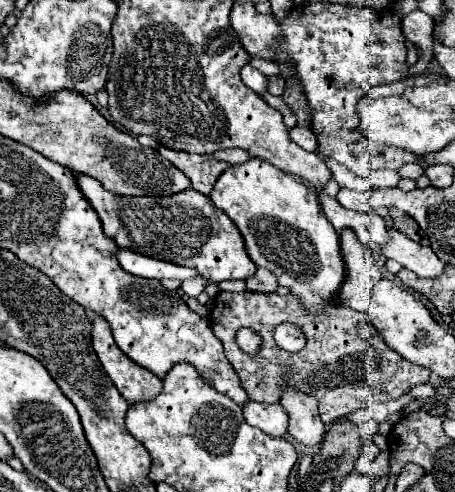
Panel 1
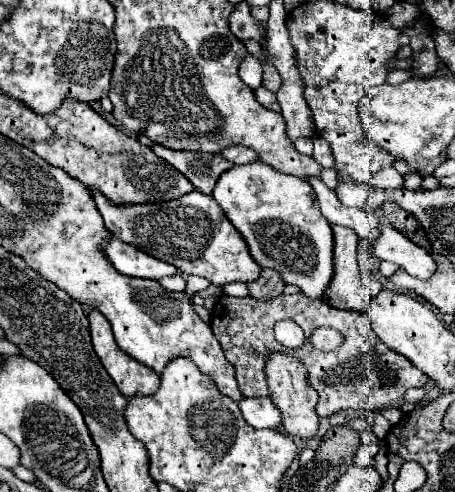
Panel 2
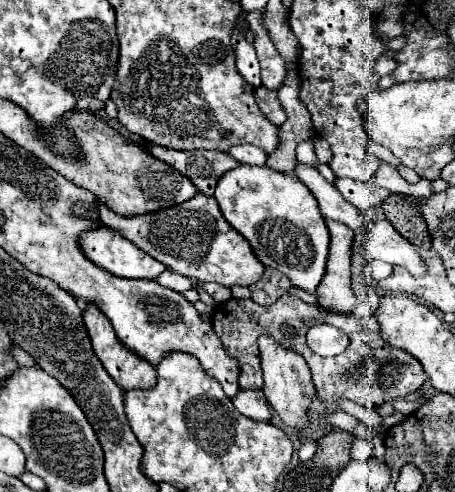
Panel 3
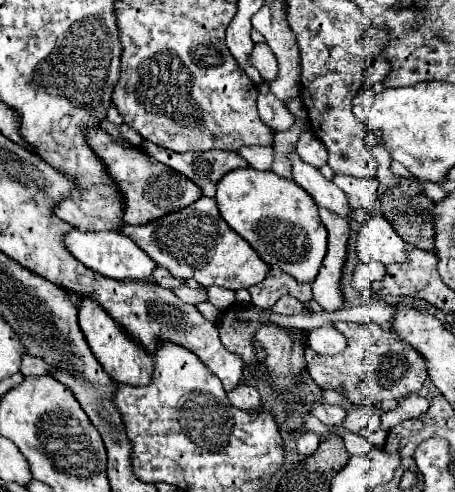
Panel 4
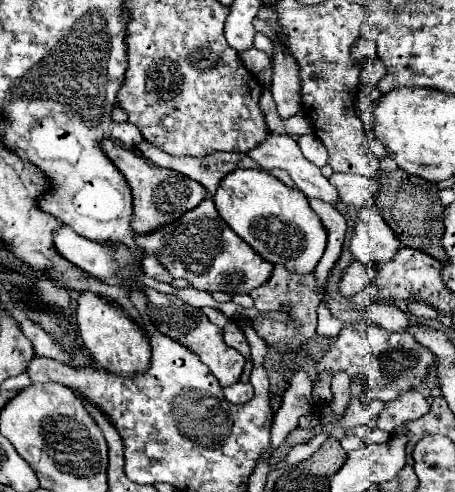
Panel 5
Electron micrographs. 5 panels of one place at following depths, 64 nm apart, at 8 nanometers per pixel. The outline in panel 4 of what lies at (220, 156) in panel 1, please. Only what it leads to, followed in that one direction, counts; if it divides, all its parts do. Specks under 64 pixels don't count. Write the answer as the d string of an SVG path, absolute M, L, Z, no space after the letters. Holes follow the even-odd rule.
M246 146L246 148L240 148L238 154L256 170L270 170L274 162L272 146Z

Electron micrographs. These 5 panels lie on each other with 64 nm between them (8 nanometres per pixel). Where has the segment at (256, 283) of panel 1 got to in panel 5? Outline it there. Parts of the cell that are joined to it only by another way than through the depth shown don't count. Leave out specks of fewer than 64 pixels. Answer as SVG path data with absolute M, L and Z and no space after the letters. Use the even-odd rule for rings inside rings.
M276 264L272 270L272 276L258 288L250 292L254 306L258 310L282 310L284 304L288 304L286 312L296 318L294 324L280 324L272 322L270 318L254 318L254 330L258 336L270 344L276 346L278 352L298 352L302 344L306 344L310 338L316 336L316 308L320 304L320 298L316 294L316 278L314 274L308 276L296 276L294 272L288 272L282 264Z

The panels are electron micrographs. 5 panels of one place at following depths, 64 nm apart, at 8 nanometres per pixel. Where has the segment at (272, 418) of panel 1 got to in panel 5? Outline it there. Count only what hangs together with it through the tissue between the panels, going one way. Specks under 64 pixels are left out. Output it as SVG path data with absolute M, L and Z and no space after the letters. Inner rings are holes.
M236 382L228 388L224 388L224 396L226 400L230 400L232 404L246 404L248 400L254 398L254 388L252 384L244 384L244 382Z

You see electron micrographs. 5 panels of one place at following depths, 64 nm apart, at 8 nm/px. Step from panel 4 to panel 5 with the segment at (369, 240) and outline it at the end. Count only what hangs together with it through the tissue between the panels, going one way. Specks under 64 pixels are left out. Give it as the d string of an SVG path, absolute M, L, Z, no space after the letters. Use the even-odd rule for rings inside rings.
M362 208L358 224L354 228L350 250L362 264L390 262L400 248L400 240L392 228L384 222L376 208Z

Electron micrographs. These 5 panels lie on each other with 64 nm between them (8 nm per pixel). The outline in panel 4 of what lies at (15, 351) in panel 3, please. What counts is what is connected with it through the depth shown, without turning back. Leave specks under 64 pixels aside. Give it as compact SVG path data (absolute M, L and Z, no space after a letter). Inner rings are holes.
M22 356L22 366L20 372L24 376L38 376L38 374L48 374L48 364L44 364L44 360L36 358L36 356Z

